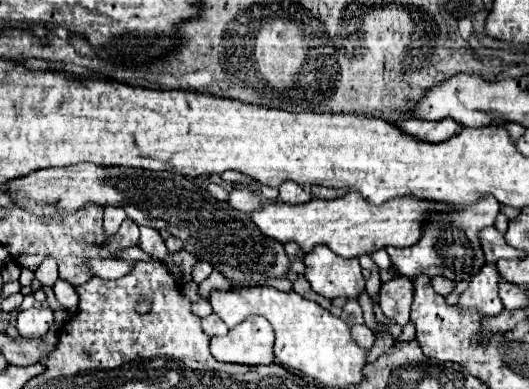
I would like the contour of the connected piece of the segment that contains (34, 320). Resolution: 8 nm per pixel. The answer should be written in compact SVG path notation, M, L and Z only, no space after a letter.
M32 307L18 313L16 329L22 337L42 337L54 323L54 313L48 307Z

